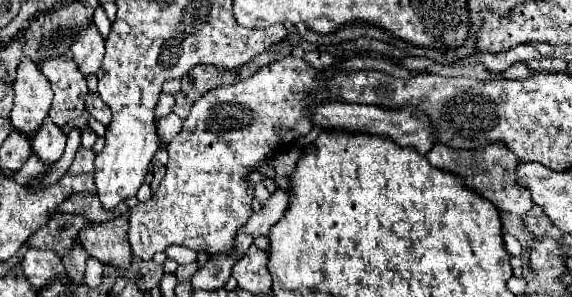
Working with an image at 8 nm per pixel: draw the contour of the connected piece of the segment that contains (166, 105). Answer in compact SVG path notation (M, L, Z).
M161 94L161 98L159 98L159 104L157 104L157 108L155 108L155 114L157 114L157 118L163 118L163 116L167 116L167 114L173 110L173 106L175 106L175 98L173 98L173 96L169 96L169 94Z

